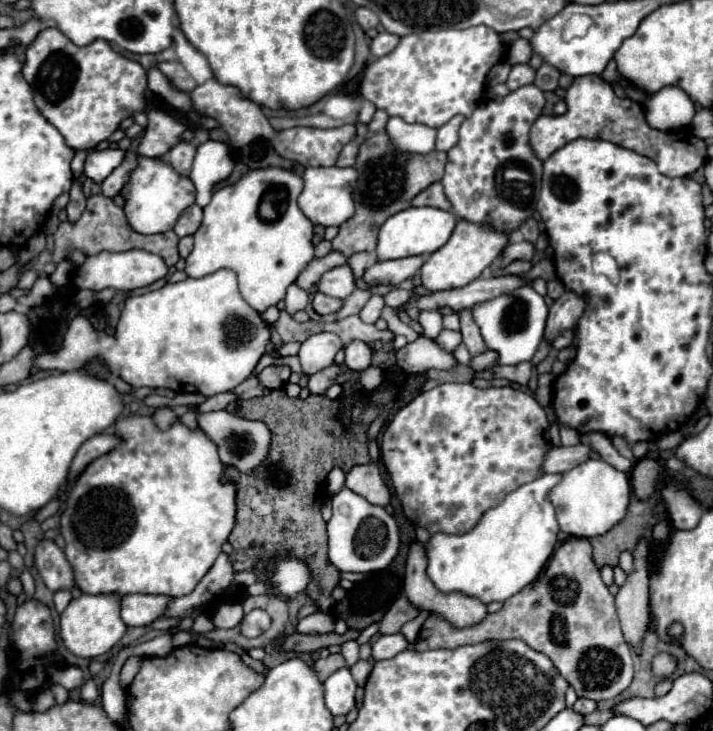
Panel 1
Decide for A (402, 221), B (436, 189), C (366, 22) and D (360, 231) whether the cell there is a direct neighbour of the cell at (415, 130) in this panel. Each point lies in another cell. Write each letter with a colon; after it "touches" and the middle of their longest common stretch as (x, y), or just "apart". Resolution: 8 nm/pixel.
A: apart
B: apart
C: apart
D: touches (400, 149)

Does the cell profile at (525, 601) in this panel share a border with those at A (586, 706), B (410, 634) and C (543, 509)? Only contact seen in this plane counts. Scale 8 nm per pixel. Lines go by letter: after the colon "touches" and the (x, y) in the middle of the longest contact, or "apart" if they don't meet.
A: touches (589, 698)
B: touches (421, 627)
C: touches (535, 579)

